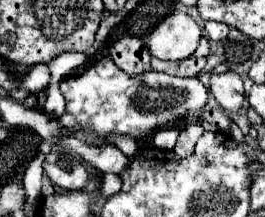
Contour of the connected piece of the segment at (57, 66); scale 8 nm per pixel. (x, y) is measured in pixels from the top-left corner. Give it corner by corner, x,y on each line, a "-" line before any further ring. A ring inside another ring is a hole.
65,52
65,54
57,54
57,58
53,58
53,62
47,62
47,68
51,72
51,78
57,78
61,82
61,78
65,74
83,66
87,60
89,60
89,56
85,52

